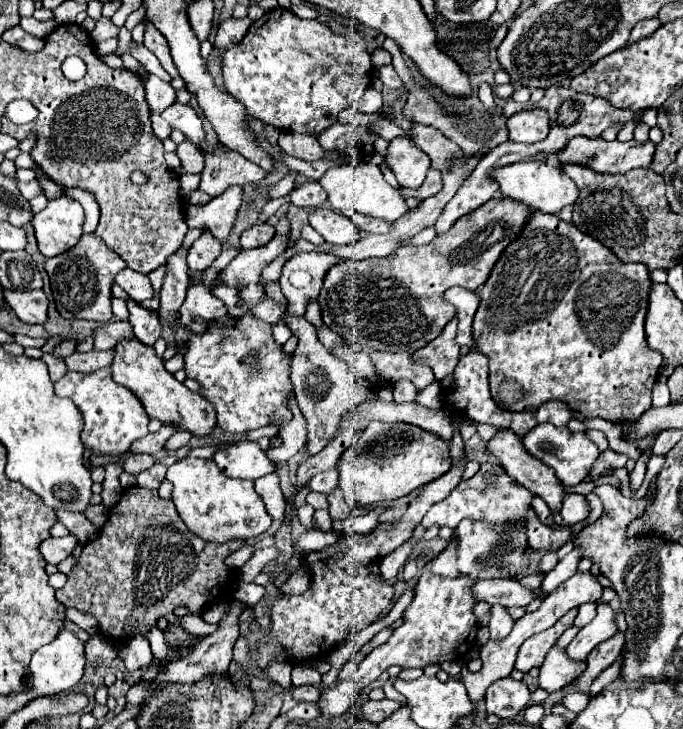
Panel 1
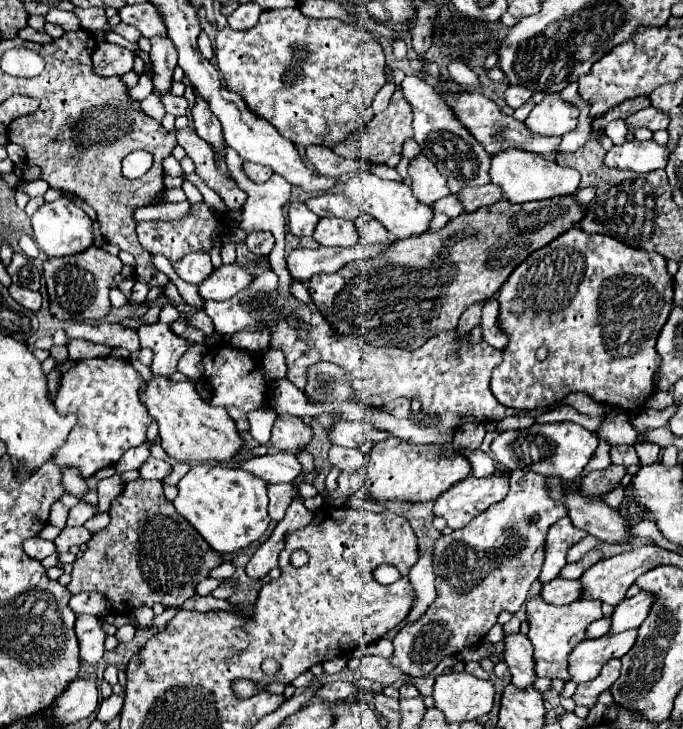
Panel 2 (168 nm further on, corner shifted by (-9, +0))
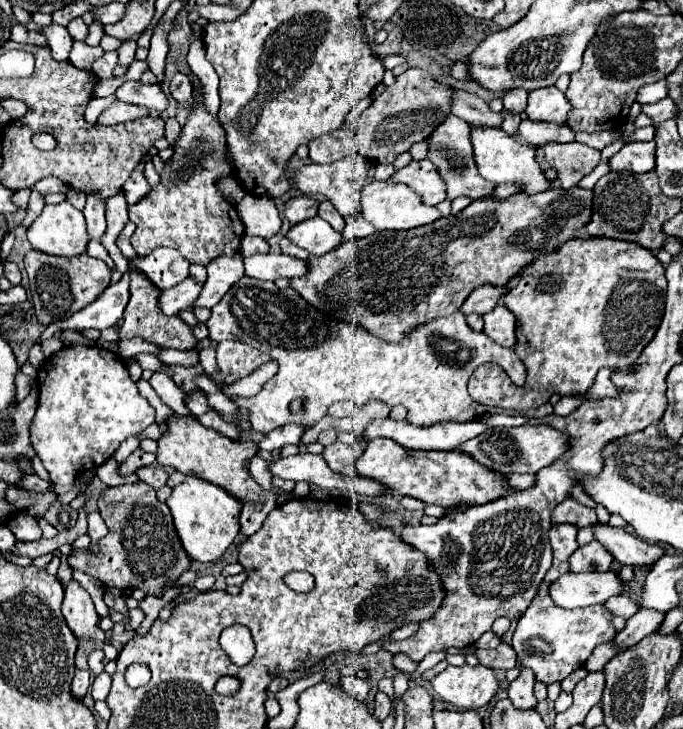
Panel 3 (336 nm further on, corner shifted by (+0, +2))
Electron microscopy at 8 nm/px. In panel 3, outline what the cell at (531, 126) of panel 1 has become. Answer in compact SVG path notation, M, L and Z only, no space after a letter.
M551 86L551 88L537 88L537 90L529 92L527 116L531 120L563 124L569 112L571 112L569 100L555 86Z

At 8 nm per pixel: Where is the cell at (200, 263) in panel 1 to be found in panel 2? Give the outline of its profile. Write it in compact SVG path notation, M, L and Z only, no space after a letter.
M190 252L176 264L176 274L190 284L204 282L214 272L208 252Z

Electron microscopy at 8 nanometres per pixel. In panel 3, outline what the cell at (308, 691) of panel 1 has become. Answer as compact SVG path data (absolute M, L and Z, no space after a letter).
M345 676L345 678L341 678L341 686L351 694L351 696L355 696L357 700L367 700L367 694L369 694L369 690L371 690L371 684L369 684L369 680L361 680L359 676Z

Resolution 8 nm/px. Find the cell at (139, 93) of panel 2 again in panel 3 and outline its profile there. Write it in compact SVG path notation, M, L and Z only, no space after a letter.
M107 96L107 98L93 98L91 102L89 102L89 106L87 106L87 110L85 110L85 122L87 124L95 124L97 122L97 116L109 106L109 104L113 104L117 98L113 98L113 96Z

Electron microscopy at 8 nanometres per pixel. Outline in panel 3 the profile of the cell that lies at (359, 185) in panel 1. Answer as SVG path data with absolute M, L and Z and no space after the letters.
M371 182L363 188L363 218L367 218L377 230L409 230L435 222L441 212L433 206L427 206L419 196L405 184L393 182Z

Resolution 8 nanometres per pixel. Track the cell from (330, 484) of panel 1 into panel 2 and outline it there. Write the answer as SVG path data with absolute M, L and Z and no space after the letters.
M330 448L328 462L332 468L338 468L340 472L352 472L354 468L364 466L364 454L358 448Z

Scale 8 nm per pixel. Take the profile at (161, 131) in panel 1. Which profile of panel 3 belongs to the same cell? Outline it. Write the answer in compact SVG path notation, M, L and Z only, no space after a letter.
M115 100L107 110L103 110L97 118L97 124L103 124L103 126L113 126L113 124L119 124L119 122L127 122L127 120L133 120L133 118L141 118L141 116L147 116L149 110L141 108L141 106L127 106L119 100Z

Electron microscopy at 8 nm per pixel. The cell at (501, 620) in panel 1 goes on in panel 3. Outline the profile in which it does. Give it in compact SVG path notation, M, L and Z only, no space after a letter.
M523 668L519 678L511 682L509 686L509 700L519 708L519 710L529 710L537 706L537 698L533 694L533 684L535 676L529 668Z

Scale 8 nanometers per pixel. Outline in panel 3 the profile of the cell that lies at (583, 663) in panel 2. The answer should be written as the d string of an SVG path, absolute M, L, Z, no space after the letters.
M639 610L635 616L627 620L627 628L623 632L617 632L615 640L623 646L635 646L641 638L653 634L659 630L659 626L665 620L665 612L659 610Z

